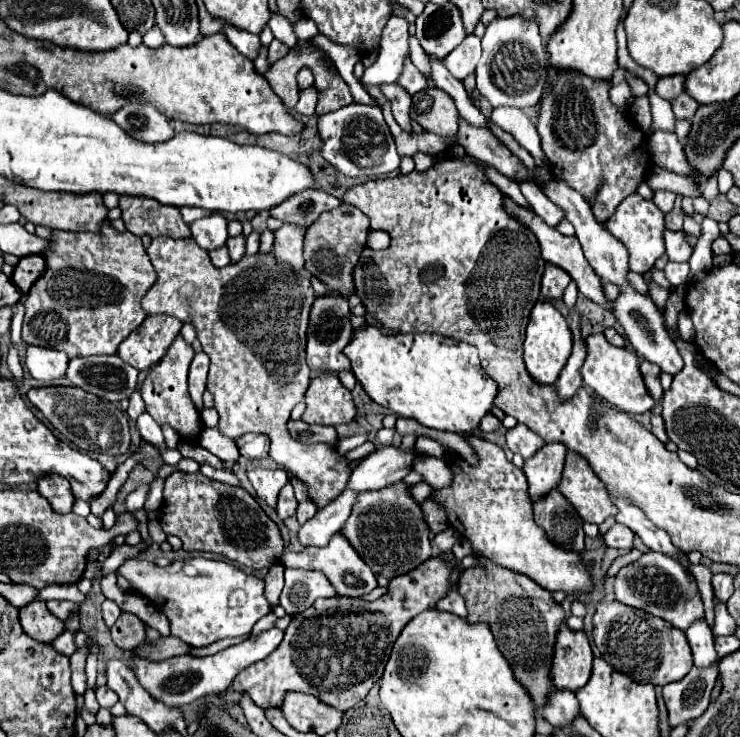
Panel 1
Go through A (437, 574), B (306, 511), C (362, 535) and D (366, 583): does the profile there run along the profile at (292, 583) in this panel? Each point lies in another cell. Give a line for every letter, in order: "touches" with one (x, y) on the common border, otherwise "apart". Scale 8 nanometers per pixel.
A: touches (313, 603)
B: apart
C: apart
D: touches (316, 570)

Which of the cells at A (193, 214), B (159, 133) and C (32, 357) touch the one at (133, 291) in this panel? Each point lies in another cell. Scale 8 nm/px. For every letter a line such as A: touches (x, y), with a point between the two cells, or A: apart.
A: apart
B: apart
C: touches (50, 348)

